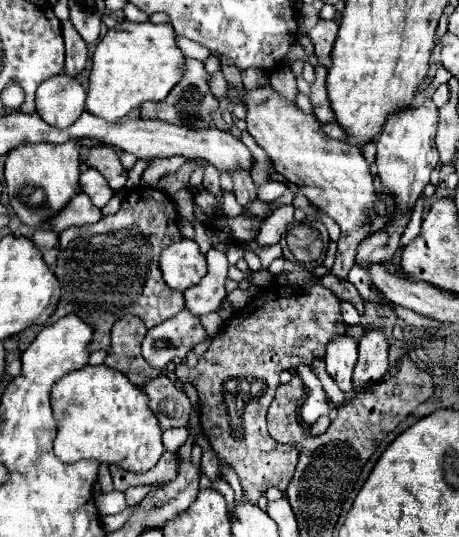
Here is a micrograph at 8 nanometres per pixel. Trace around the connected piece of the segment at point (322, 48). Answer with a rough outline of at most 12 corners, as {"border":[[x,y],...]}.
{"border":[[321,19],[307,33],[319,63],[331,67],[339,33],[335,21]]}

